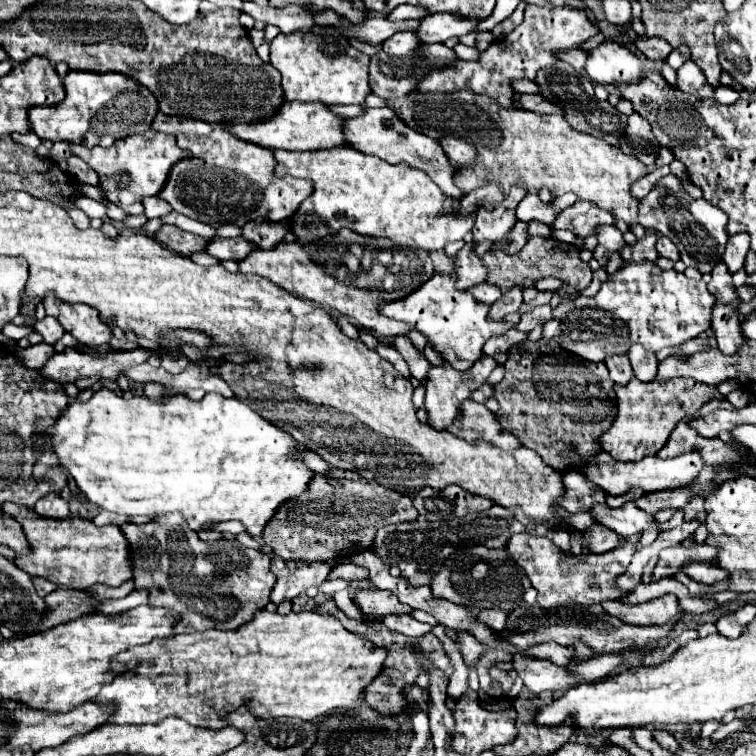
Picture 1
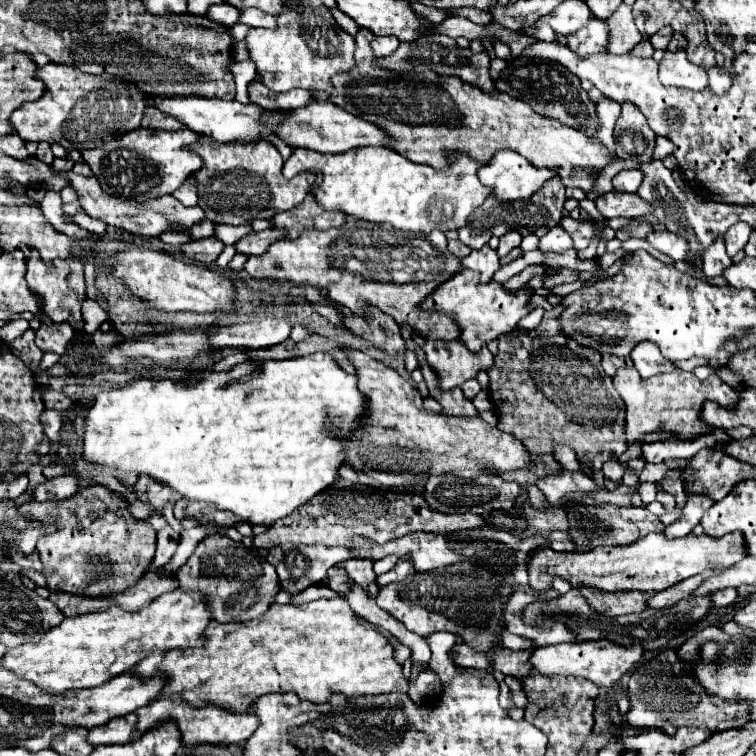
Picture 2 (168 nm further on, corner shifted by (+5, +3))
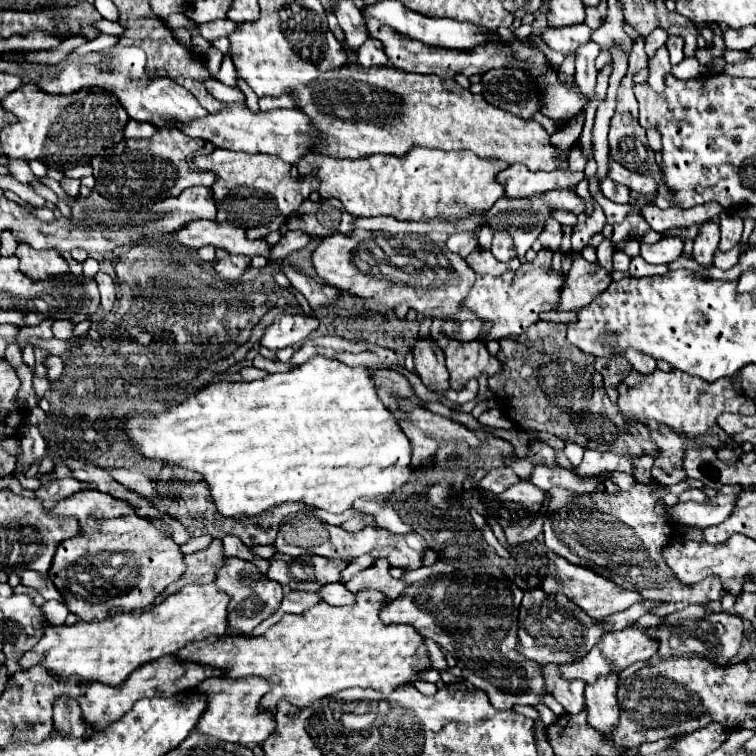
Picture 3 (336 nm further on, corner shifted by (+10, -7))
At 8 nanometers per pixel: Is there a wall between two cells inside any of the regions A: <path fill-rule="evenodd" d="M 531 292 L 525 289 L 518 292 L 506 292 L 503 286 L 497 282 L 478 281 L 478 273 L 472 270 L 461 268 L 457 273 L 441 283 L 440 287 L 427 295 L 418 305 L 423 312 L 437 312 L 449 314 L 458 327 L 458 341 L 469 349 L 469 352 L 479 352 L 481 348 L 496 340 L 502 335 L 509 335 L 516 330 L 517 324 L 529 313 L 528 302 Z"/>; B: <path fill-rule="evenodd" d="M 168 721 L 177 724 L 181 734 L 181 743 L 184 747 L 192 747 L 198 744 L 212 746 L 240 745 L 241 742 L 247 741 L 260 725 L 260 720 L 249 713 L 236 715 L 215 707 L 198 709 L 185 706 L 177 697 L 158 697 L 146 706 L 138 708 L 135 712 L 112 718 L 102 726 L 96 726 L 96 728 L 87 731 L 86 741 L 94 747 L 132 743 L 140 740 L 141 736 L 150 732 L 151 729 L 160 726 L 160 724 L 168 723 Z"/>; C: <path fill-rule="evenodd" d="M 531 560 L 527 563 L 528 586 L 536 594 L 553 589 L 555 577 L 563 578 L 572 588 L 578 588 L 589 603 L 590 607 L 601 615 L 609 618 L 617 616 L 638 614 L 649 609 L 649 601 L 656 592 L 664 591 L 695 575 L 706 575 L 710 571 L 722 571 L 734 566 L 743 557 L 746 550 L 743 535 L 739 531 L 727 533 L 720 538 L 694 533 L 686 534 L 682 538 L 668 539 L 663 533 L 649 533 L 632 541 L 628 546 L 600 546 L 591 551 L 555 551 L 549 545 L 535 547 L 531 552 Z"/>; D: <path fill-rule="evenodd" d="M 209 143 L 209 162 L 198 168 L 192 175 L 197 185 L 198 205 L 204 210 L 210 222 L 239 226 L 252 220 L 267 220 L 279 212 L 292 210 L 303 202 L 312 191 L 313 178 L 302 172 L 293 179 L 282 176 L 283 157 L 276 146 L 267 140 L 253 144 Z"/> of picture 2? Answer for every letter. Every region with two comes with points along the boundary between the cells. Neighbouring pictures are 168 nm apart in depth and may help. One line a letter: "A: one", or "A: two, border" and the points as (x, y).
A: one
B: one
C: two, border (579, 588), (583, 586), (592, 587), (609, 592), (623, 590), (656, 591)
D: one

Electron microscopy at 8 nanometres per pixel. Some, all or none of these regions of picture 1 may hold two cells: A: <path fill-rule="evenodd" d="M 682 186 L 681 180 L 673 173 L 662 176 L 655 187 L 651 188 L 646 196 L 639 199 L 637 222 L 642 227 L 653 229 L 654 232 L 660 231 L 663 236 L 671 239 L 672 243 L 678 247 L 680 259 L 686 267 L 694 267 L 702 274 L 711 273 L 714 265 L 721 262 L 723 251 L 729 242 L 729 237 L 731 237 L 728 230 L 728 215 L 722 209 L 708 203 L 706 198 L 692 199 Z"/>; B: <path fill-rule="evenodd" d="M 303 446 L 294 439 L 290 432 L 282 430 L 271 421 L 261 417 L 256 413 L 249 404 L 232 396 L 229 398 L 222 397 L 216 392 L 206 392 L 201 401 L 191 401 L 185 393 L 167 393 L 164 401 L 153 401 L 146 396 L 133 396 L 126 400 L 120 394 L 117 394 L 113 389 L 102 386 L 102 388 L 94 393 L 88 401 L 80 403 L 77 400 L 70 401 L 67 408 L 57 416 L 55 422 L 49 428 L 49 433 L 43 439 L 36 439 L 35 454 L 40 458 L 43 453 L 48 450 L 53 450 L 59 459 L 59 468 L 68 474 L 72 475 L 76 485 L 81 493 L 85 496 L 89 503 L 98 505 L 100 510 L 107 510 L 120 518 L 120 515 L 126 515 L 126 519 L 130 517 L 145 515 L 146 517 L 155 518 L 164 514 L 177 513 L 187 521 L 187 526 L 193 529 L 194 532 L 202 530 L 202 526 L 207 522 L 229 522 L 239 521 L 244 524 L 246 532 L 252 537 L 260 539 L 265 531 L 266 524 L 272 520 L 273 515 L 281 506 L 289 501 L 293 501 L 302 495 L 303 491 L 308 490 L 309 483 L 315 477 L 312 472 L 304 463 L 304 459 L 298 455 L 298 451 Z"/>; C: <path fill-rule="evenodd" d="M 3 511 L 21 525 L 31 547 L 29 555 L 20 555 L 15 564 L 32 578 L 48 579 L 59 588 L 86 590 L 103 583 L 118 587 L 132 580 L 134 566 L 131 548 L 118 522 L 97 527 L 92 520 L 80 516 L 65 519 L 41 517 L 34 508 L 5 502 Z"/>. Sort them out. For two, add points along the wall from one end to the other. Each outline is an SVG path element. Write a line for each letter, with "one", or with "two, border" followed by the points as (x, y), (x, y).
A: one
B: one
C: one

